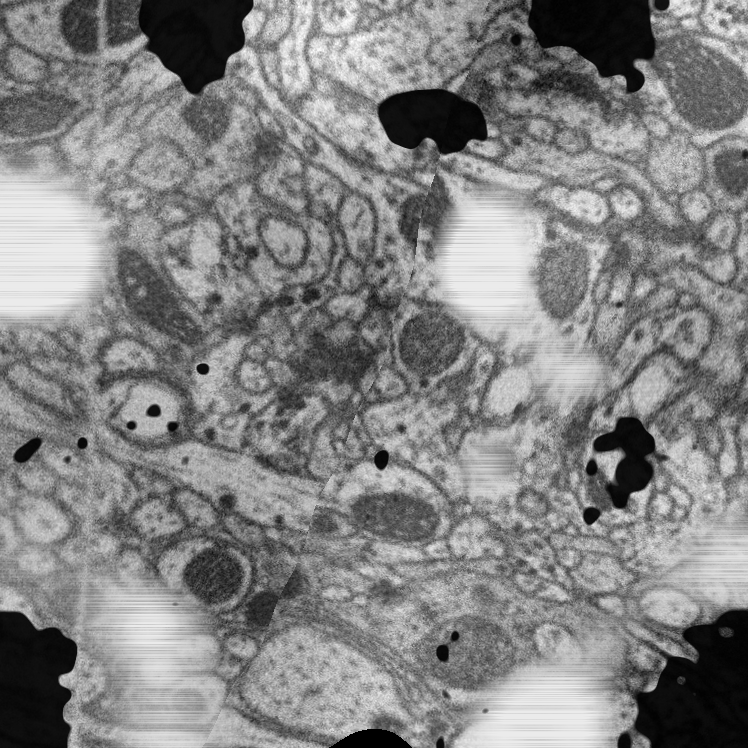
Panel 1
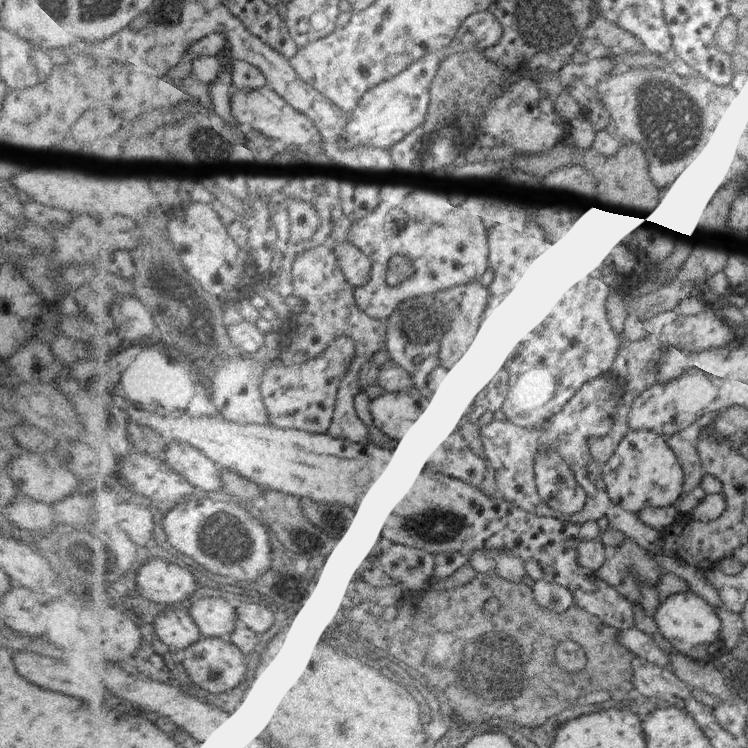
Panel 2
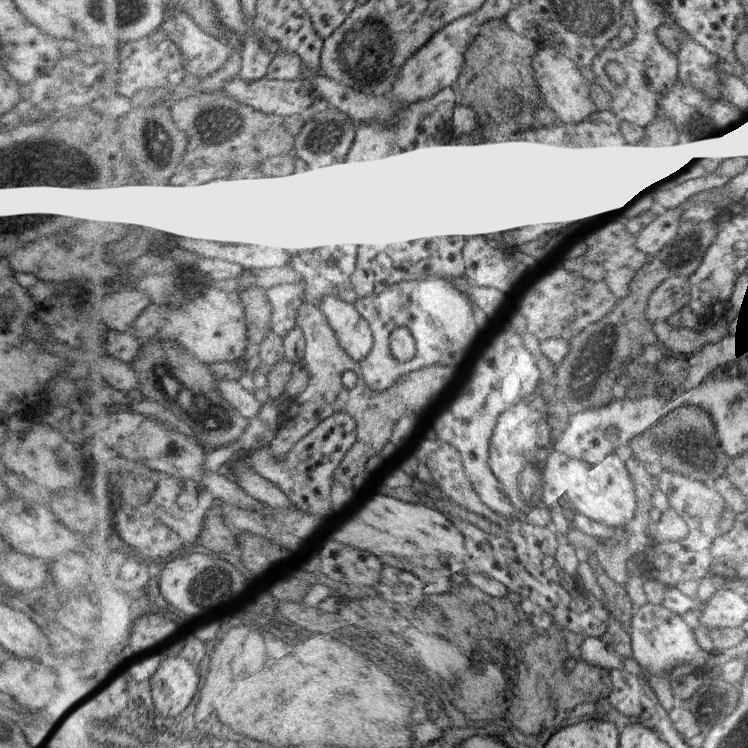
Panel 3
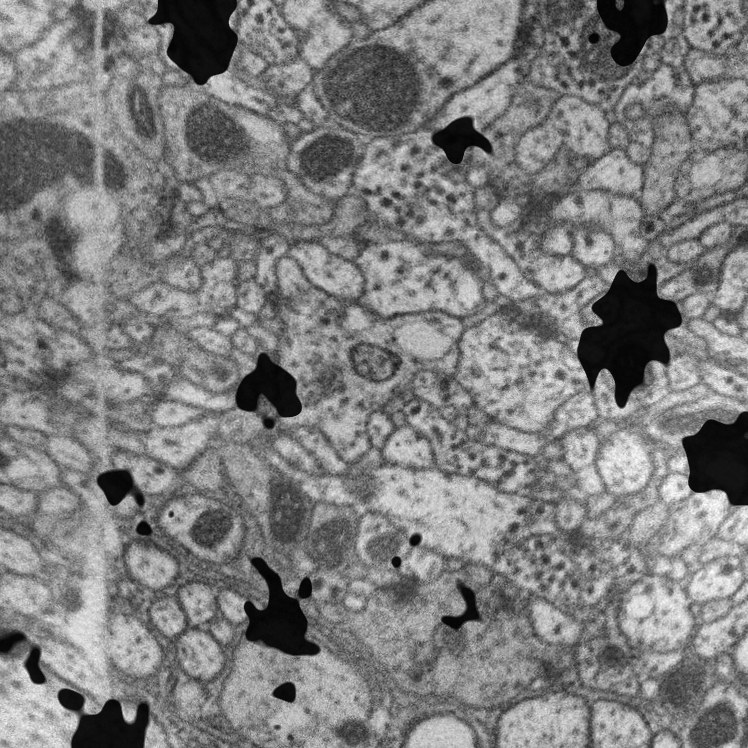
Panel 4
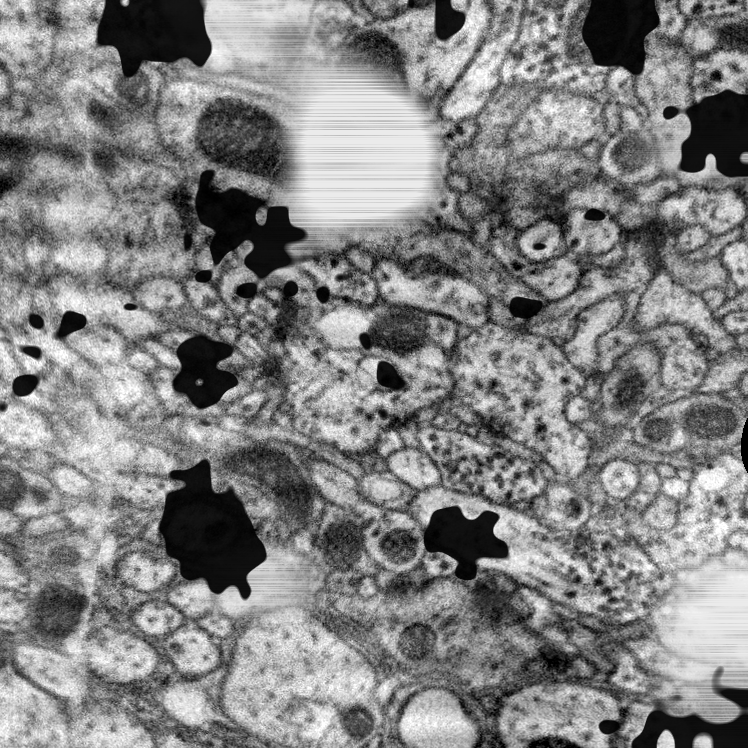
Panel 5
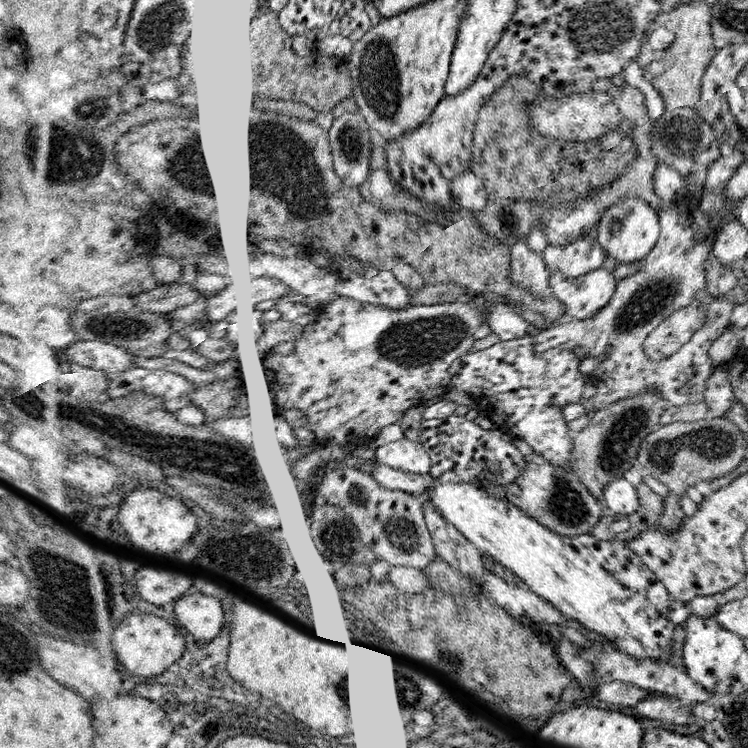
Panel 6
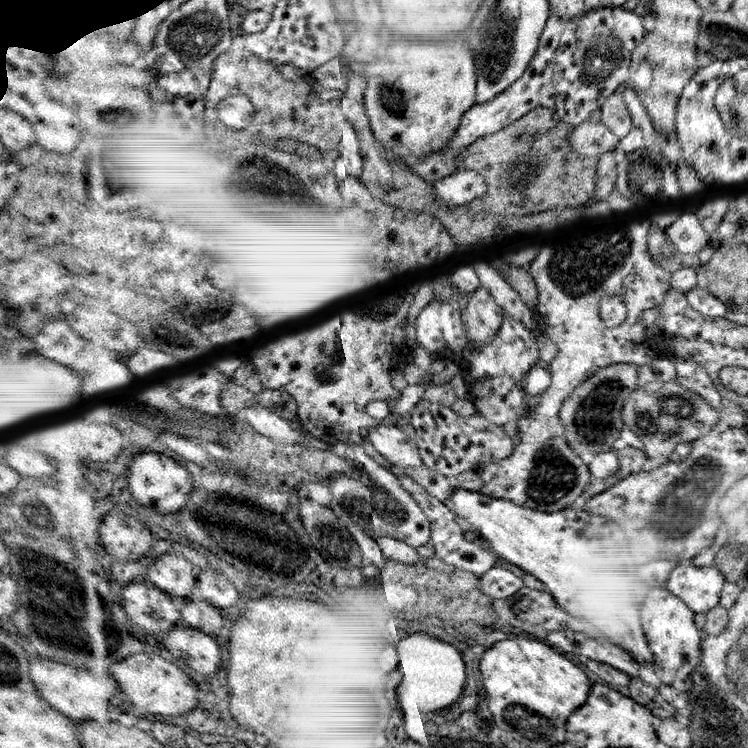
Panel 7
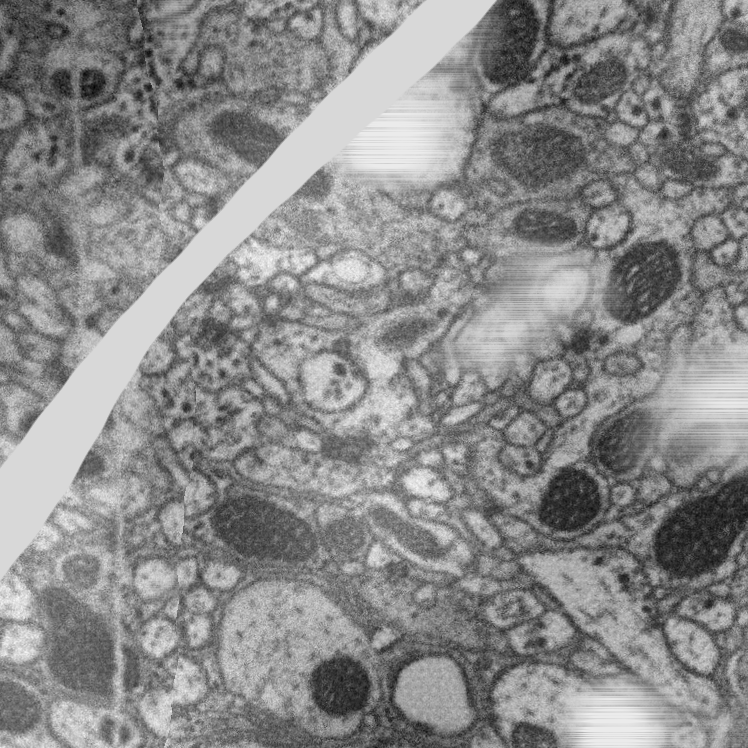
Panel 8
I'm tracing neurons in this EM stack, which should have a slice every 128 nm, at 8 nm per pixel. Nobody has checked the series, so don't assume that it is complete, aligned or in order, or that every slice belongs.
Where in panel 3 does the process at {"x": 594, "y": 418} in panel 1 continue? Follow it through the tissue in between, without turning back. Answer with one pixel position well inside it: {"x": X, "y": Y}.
{"x": 738, "y": 415}

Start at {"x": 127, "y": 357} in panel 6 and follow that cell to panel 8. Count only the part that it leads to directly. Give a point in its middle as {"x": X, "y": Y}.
{"x": 156, "y": 355}

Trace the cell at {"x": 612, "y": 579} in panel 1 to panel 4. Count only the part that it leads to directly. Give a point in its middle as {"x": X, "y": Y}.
{"x": 619, "y": 519}

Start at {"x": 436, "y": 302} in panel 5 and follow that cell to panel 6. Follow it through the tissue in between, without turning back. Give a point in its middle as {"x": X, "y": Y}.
{"x": 507, "y": 323}

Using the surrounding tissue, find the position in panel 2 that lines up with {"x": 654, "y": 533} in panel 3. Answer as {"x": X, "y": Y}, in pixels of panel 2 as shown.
{"x": 693, "y": 515}

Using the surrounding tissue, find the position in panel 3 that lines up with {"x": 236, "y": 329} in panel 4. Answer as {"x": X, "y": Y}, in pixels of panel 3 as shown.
{"x": 250, "y": 385}

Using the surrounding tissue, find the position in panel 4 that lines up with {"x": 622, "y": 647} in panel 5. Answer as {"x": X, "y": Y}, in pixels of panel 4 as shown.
{"x": 592, "y": 648}

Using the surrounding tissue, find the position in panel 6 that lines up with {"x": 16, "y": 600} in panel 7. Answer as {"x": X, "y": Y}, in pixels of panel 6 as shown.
{"x": 20, "y": 586}

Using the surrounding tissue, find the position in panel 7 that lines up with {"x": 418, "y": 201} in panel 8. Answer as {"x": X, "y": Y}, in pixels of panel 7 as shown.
{"x": 402, "y": 205}

